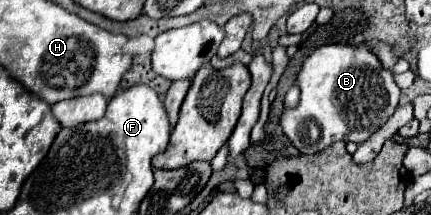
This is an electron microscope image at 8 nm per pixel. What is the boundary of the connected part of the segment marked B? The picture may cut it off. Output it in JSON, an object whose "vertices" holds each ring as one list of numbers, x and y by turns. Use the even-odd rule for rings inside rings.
{"vertices":[[331,43,315,49,305,59,295,85,301,91,299,105,283,109,279,125,303,155,319,153,335,141,363,143,393,115,399,101,399,87,371,45]]}

